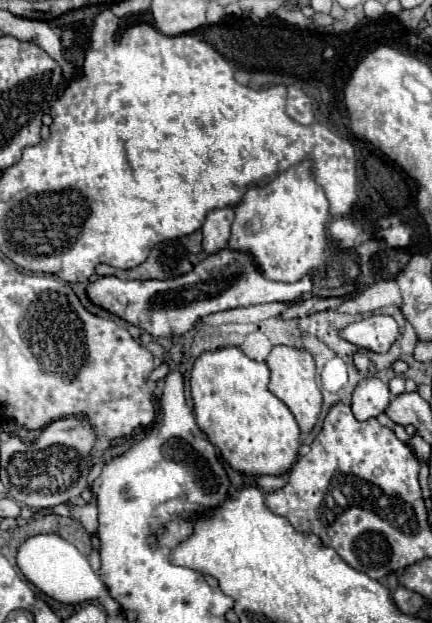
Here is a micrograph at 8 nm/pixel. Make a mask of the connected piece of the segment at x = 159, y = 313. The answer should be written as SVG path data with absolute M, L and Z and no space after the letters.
M221 250L199 262L189 274L171 280L119 280L115 276L99 276L87 286L89 300L123 318L125 322L143 328L155 338L181 336L193 328L201 318L223 312L229 308L265 304L265 302L293 302L301 296L309 296L311 290L291 290L285 282L265 280L253 266L247 254L233 254Z

